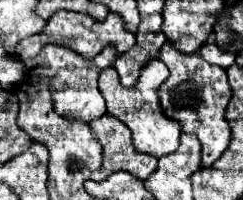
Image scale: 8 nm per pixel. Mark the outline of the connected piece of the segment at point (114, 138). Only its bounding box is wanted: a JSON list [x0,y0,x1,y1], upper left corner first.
[89,113,157,181]

